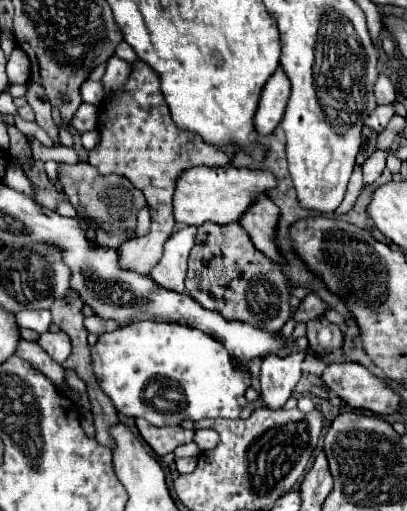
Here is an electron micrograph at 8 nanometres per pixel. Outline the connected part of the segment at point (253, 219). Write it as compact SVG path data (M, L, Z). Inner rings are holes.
M257 197L249 209L239 217L239 225L249 233L255 247L265 253L271 261L281 263L281 255L277 251L277 245L273 241L275 225L277 225L279 209L269 197Z

